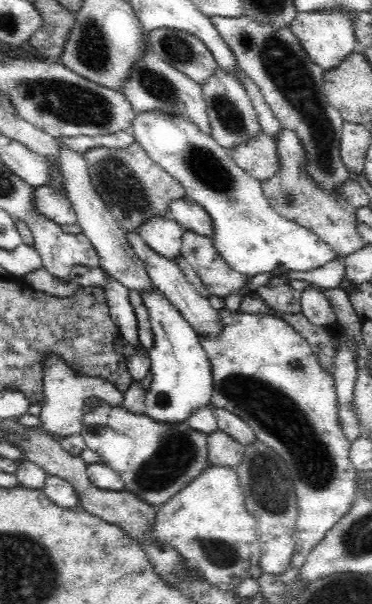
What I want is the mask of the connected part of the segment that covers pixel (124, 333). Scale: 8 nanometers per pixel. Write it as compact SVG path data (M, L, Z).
M108 277L109 281L105 292L109 304L109 313L119 328L119 333L123 339L134 346L135 350L138 350L142 347L142 342L140 342L140 335L138 334L138 319L129 299L130 292L116 279Z

